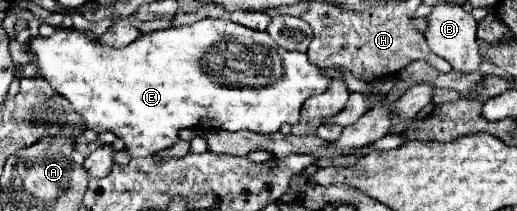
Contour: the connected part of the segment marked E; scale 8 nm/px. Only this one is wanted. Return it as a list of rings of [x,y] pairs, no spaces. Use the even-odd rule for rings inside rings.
[[[206,17],[192,25],[152,31],[120,49],[102,45],[98,39],[88,37],[88,31],[56,27],[52,37],[32,37],[26,53],[32,57],[40,77],[84,115],[88,129],[98,133],[114,131],[126,141],[126,149],[132,157],[146,157],[170,149],[178,141],[178,131],[184,127],[276,133],[284,123],[296,125],[300,121],[302,103],[328,87],[328,77],[324,77],[316,65],[310,65],[306,53],[284,51],[266,31],[254,31],[216,17]],[[224,37],[226,47],[216,47],[216,41],[224,41]],[[254,65],[266,65],[264,77],[254,73]]]

